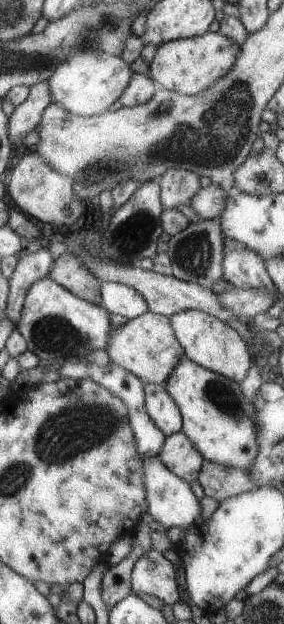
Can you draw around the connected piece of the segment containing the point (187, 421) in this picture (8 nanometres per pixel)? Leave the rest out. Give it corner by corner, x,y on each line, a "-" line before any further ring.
184,358
165,381
183,417
182,431
205,460
247,471
258,453
255,405
241,393
240,384

